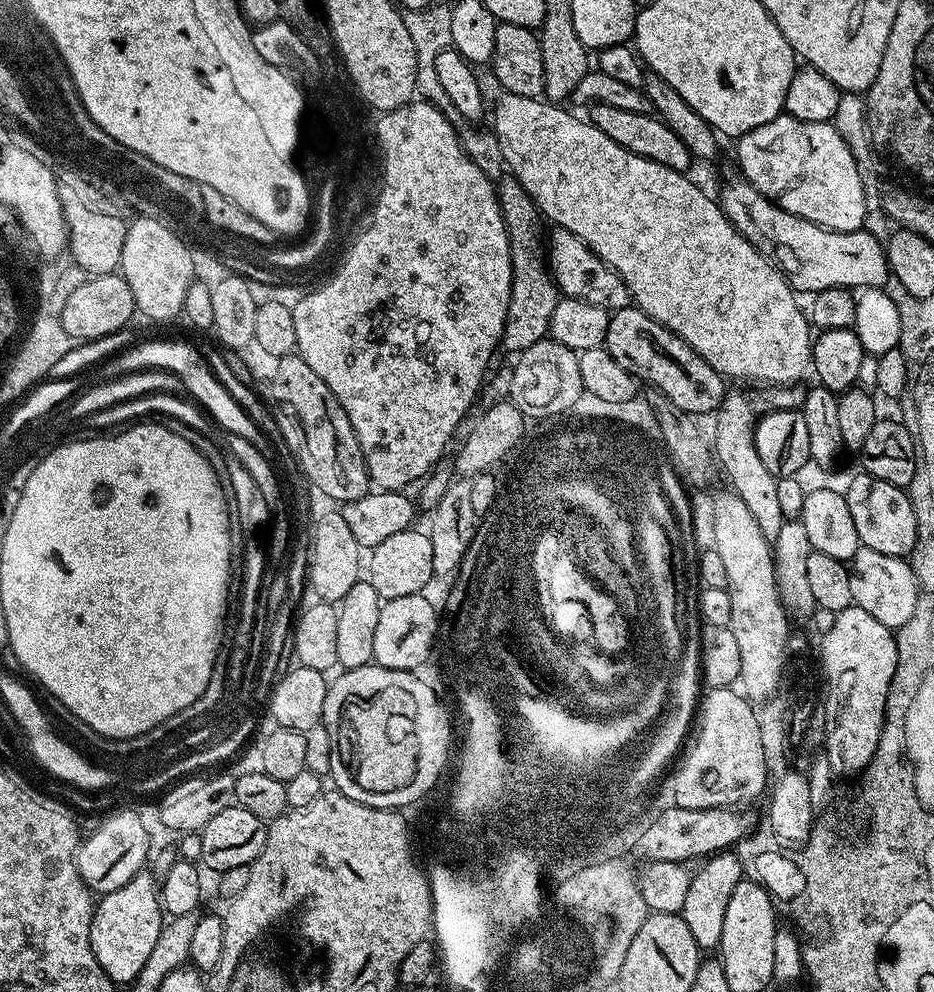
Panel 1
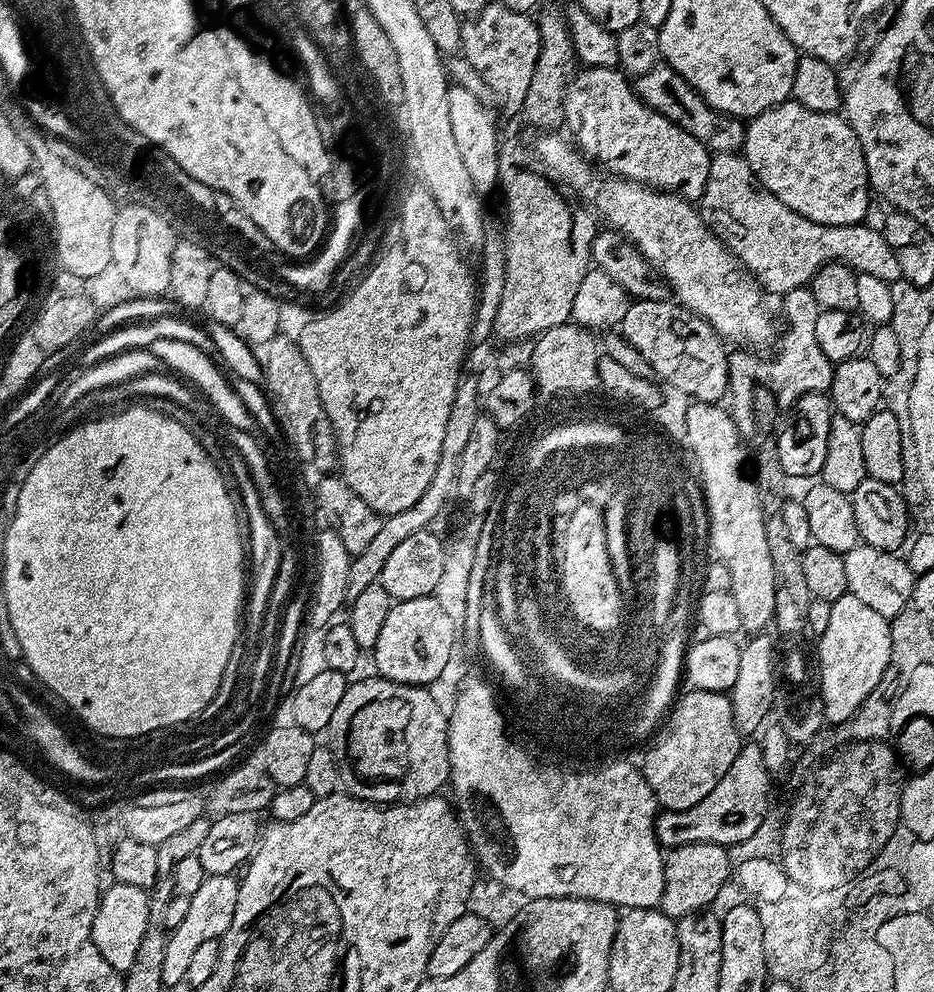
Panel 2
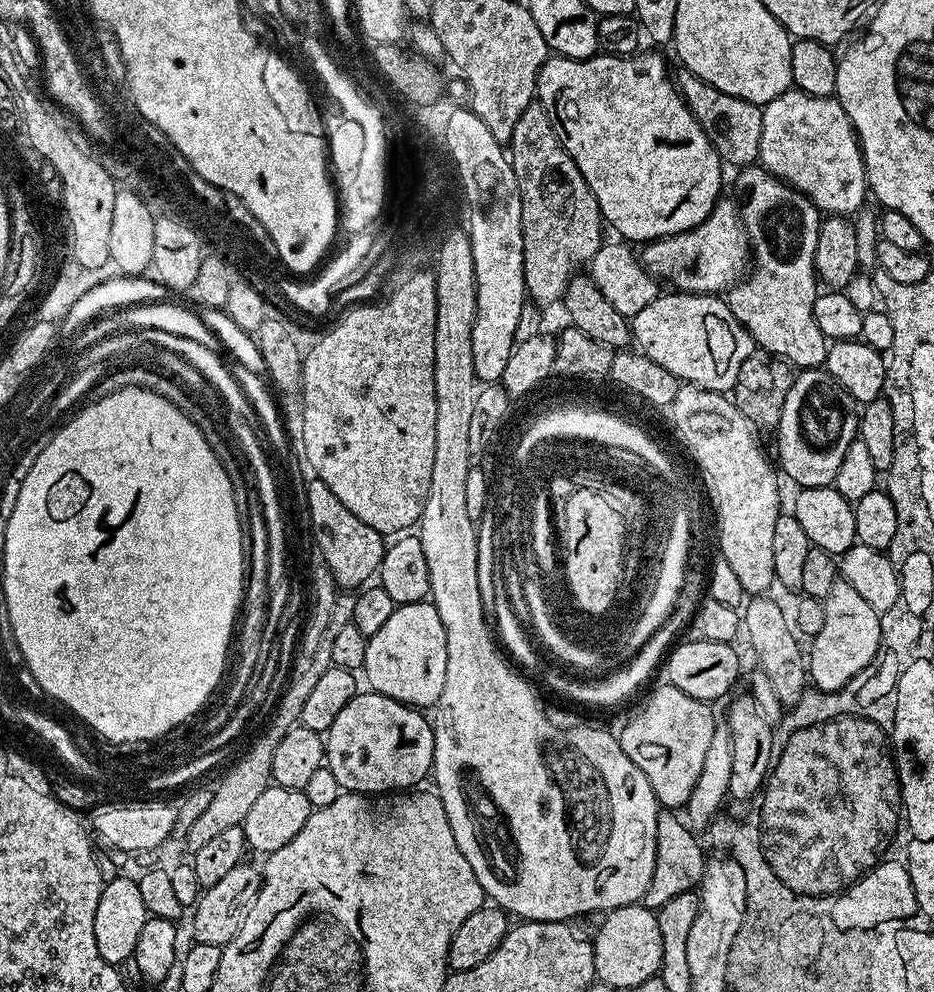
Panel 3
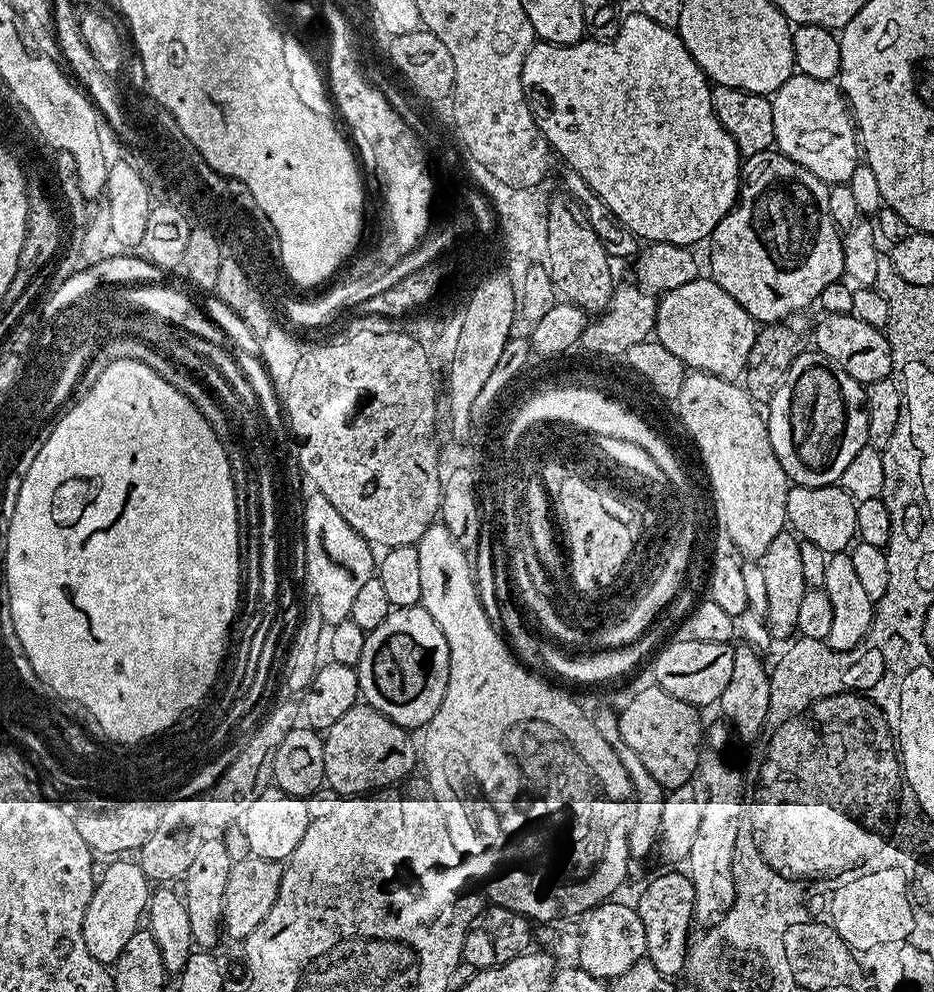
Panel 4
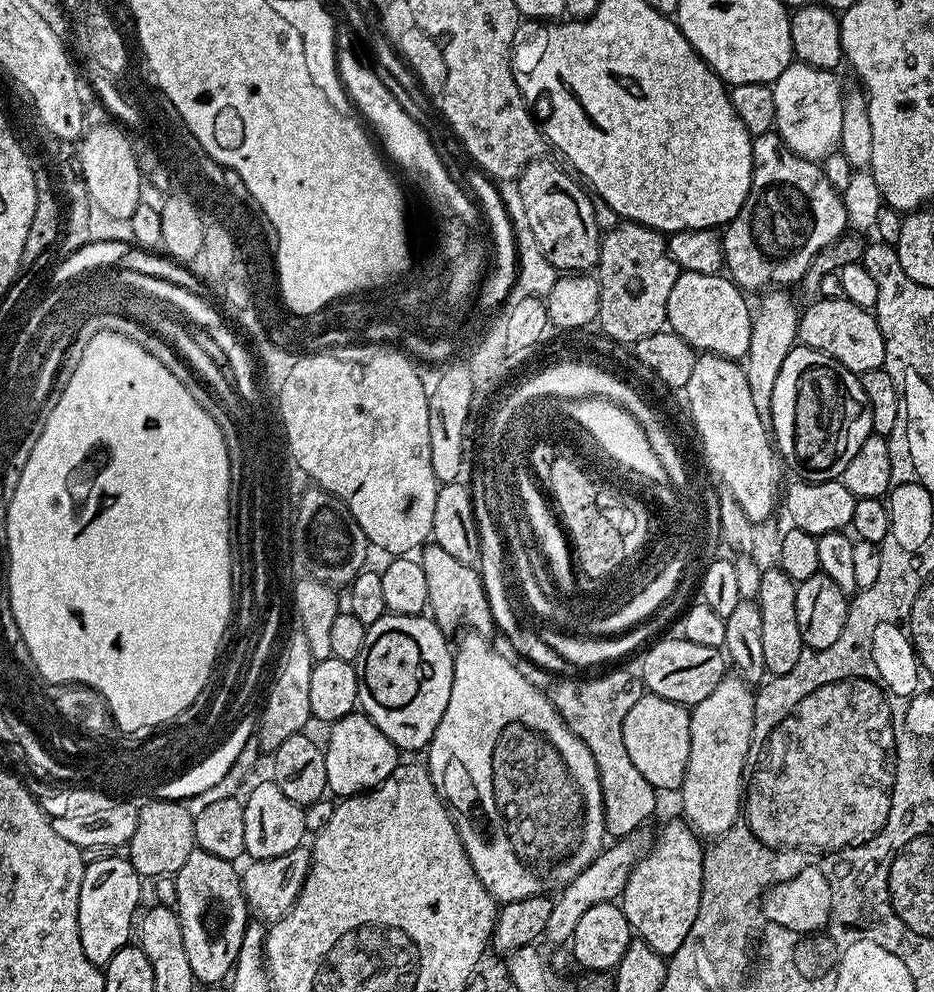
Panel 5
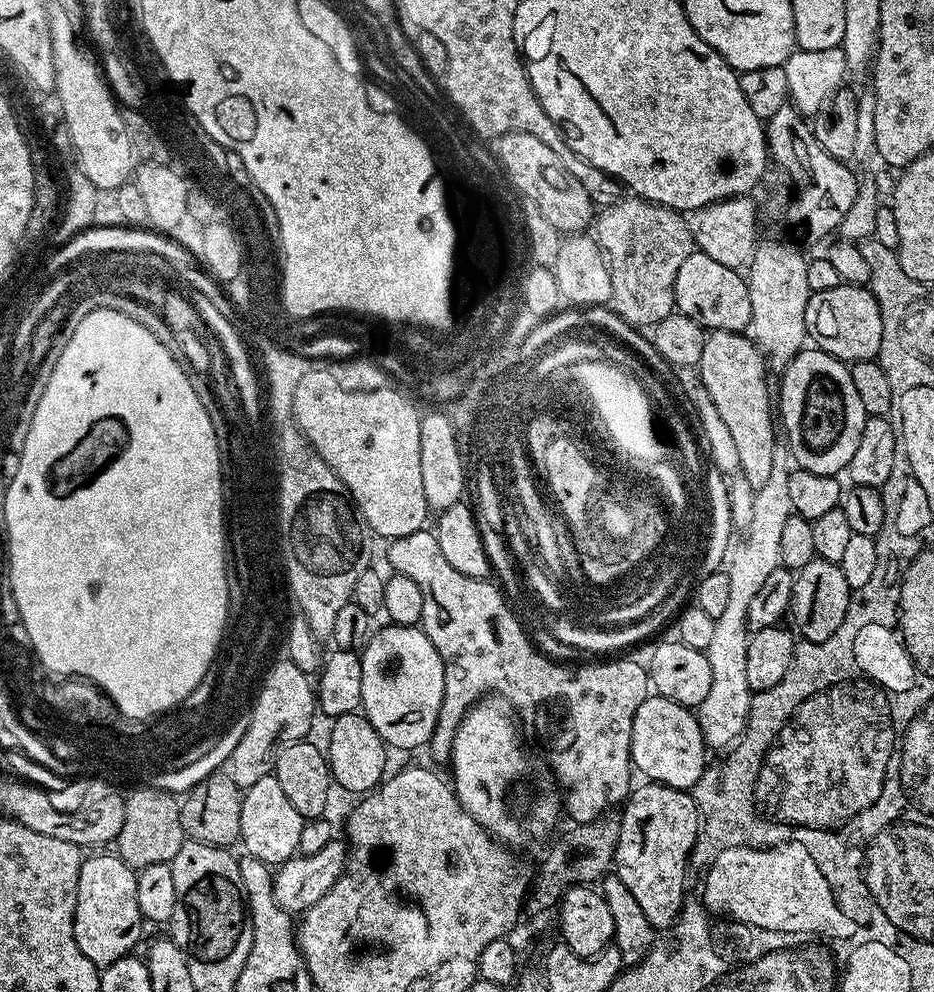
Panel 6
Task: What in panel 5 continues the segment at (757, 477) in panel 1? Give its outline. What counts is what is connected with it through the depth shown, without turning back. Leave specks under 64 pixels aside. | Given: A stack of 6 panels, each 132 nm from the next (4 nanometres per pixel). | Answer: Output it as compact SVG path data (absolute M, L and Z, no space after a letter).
M756 138L752 141L752 195L746 198L742 210L727 225L726 234L722 236L727 275L736 281L741 290L749 293L759 288L768 290L773 286L799 285L806 270L811 268L814 257L845 235L849 227L841 193L835 184L828 181L823 167L778 146L775 139L767 140Z

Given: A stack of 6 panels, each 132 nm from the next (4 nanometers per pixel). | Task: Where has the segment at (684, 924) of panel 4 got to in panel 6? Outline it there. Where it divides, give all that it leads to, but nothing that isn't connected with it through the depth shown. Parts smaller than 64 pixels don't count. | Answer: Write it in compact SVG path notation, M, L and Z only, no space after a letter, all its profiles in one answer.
M651 782L641 785L641 788L631 789L622 808L624 816L619 817L620 837L616 843L614 875L630 894L634 894L650 926L654 930L668 930L679 920L684 907L690 857L696 835L700 833L702 817L691 791Z

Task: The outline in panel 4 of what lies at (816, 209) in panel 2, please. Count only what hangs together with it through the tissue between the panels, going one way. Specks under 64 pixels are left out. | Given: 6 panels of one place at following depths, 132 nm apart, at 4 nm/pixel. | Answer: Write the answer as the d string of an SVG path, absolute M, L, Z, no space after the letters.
M794 74L771 101L778 151L829 186L848 183L858 163L858 132L839 83Z

